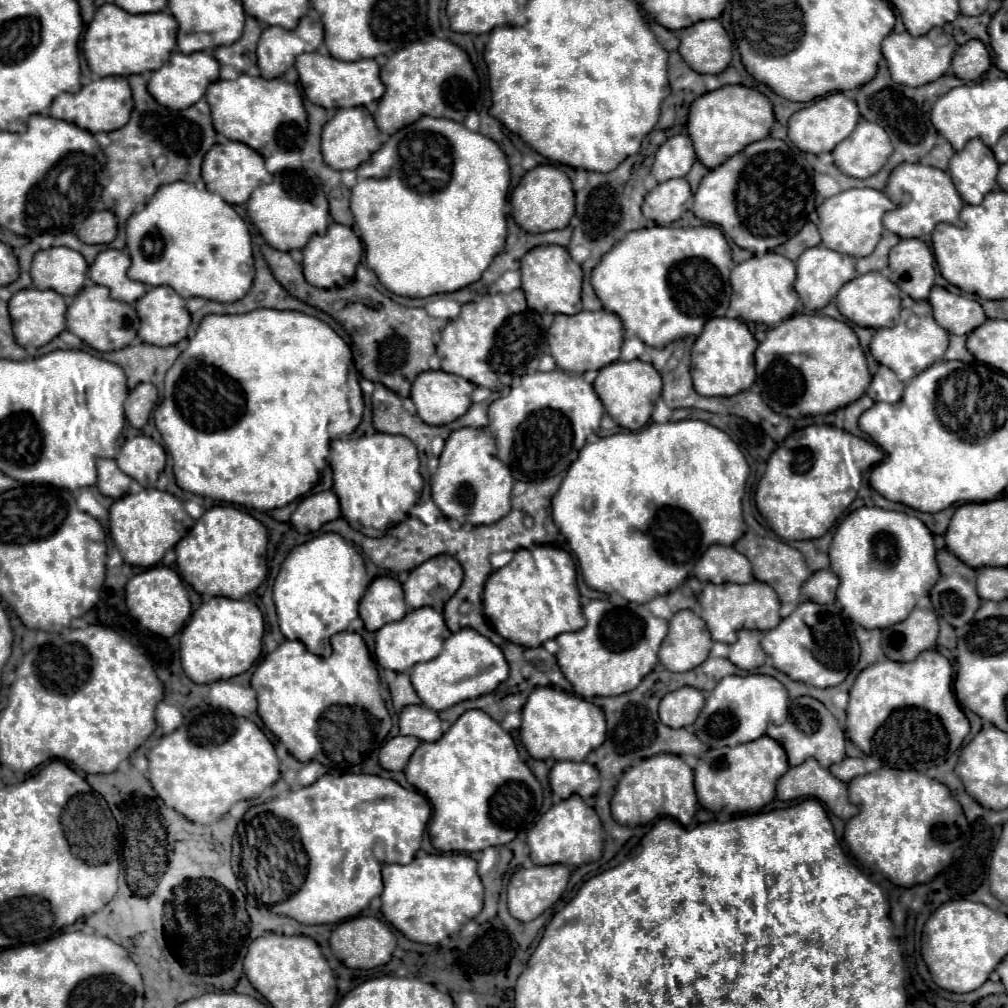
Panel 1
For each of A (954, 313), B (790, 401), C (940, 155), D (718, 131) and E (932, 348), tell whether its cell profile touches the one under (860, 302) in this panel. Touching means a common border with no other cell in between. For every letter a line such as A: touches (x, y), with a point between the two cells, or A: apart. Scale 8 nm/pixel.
A: apart
B: touches (849, 322)
C: apart
D: apart
E: touches (891, 325)

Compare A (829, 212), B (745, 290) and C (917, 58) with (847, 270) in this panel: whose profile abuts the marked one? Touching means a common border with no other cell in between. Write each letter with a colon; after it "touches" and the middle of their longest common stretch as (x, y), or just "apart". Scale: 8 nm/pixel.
A: touches (838, 251)
B: touches (793, 283)
C: apart

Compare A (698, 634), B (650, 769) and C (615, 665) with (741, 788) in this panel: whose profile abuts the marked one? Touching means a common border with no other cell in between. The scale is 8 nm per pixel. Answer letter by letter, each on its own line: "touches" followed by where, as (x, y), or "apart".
A: apart
B: touches (694, 787)
C: apart

